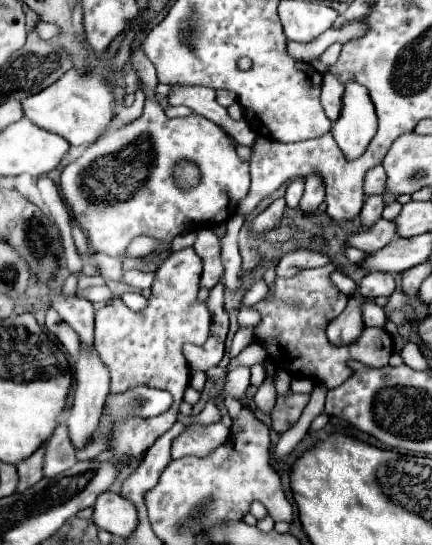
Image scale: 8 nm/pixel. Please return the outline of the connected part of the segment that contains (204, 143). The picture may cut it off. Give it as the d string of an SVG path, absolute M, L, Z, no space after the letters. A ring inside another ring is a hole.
M140 49L132 53L132 63L140 81L146 85L144 89L146 105L144 105L142 117L88 145L86 151L76 161L64 167L62 179L60 179L60 193L66 205L72 209L74 221L82 227L82 231L88 233L88 241L92 241L92 249L96 253L106 253L106 255L122 255L128 243L136 235L152 235L164 243L170 243L180 233L198 231L204 225L226 223L226 219L230 219L236 213L238 203L250 191L248 163L238 159L236 147L230 143L226 133L216 123L204 119L202 115L168 119L164 115L164 109L156 93L152 91L158 85L154 65L146 61ZM178 159L190 159L192 163L198 165L202 173L202 181L198 187L190 191L182 191L174 185L172 169Z

